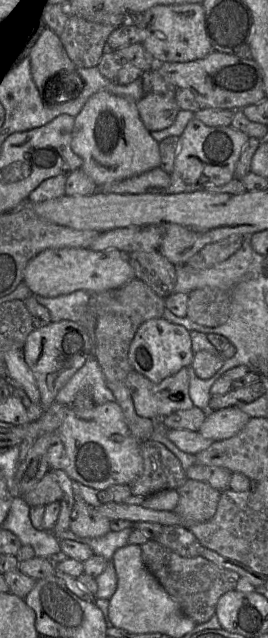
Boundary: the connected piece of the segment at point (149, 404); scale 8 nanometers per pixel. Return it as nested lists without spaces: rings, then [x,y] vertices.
[[[187,367],[166,377],[159,383],[153,383],[138,372],[131,370],[126,377],[126,385],[130,391],[136,413],[145,418],[161,419],[178,410],[194,407],[189,395],[189,375]]]

